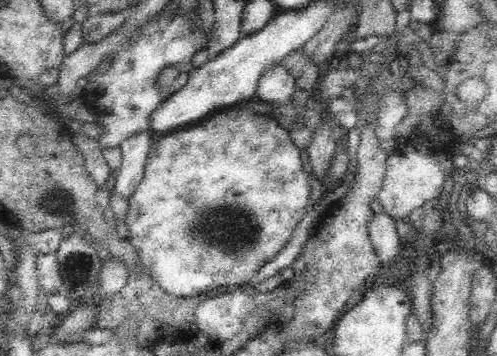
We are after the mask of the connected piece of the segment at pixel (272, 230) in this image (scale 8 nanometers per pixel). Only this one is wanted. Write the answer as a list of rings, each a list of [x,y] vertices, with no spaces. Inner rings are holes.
[[[240,108],[240,110],[228,110],[224,114],[215,113],[212,118],[202,120],[202,124],[180,130],[176,134],[164,136],[162,139],[152,142],[149,148],[143,179],[138,184],[136,192],[128,198],[128,214],[124,220],[130,235],[128,240],[132,243],[140,264],[148,271],[148,274],[160,285],[162,290],[175,297],[197,297],[204,290],[214,290],[218,286],[226,286],[230,289],[248,283],[253,274],[270,262],[274,256],[284,248],[289,241],[294,227],[306,214],[308,198],[310,196],[310,183],[308,174],[303,170],[301,162],[301,148],[296,147],[290,139],[287,128],[278,124],[271,114],[252,112],[252,109]]]

